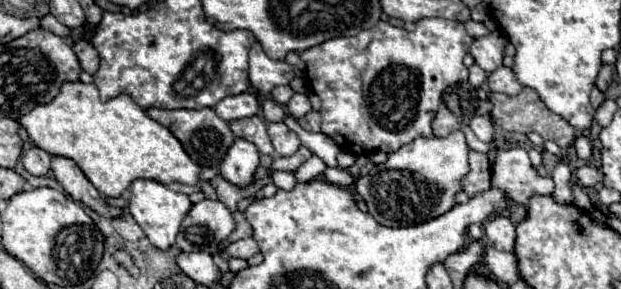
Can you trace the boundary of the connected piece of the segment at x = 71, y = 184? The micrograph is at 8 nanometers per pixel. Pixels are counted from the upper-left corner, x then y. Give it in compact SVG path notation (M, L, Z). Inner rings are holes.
M52 156L52 174L76 202L82 202L82 204L90 206L98 214L108 216L108 218L116 218L124 212L120 208L114 208L114 206L106 204L106 200L88 182L88 178L84 176L84 172L80 170L80 166L74 160L64 158L64 156Z

